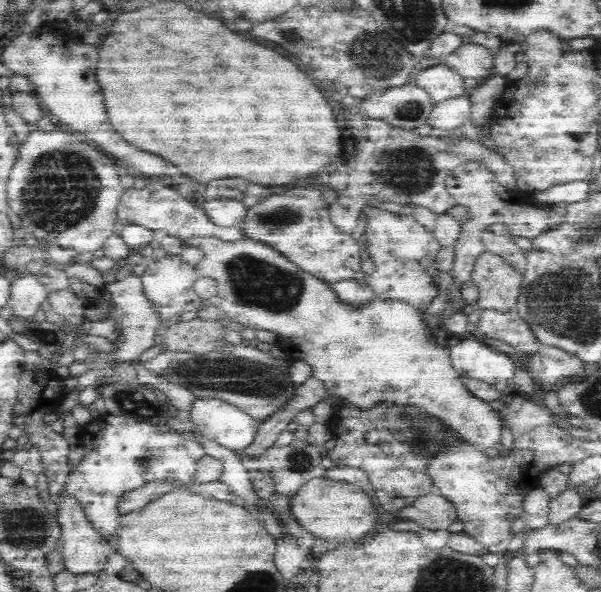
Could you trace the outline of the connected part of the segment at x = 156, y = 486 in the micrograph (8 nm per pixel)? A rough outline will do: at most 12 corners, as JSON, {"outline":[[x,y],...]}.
{"outline":[[205,455],[187,483],[153,479],[119,499],[123,515],[173,489],[217,483],[225,461]]}

